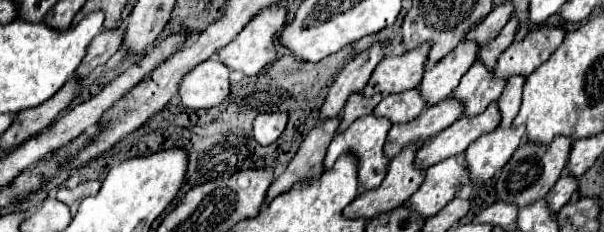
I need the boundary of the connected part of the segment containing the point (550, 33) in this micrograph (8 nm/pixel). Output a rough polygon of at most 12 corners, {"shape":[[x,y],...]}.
{"shape":[[537,26],[513,42],[495,76],[529,76],[565,38],[563,26]]}

